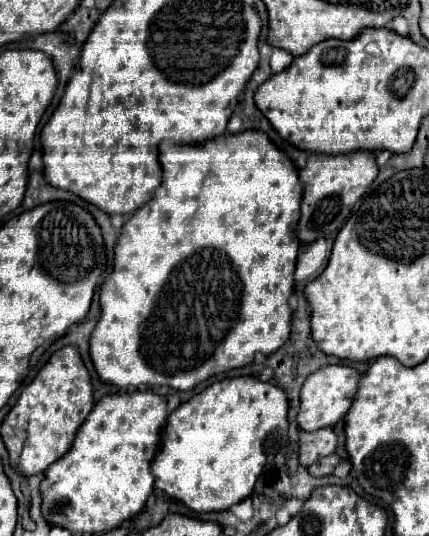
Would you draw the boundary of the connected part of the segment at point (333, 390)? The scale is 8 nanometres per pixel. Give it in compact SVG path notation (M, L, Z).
M324 366L322 370L310 374L300 388L298 428L312 432L324 426L334 426L338 420L342 420L348 408L352 406L352 400L358 390L358 382L360 382L360 374L348 366Z

